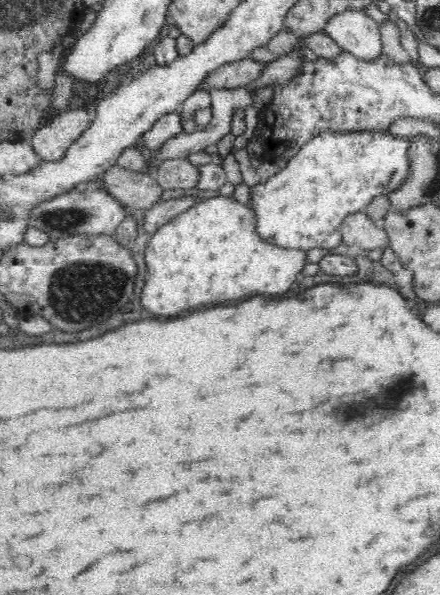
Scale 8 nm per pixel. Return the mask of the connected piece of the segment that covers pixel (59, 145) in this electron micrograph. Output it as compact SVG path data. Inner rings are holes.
M83 106L51 118L30 136L30 146L43 161L58 160L86 128L89 128L89 114Z

